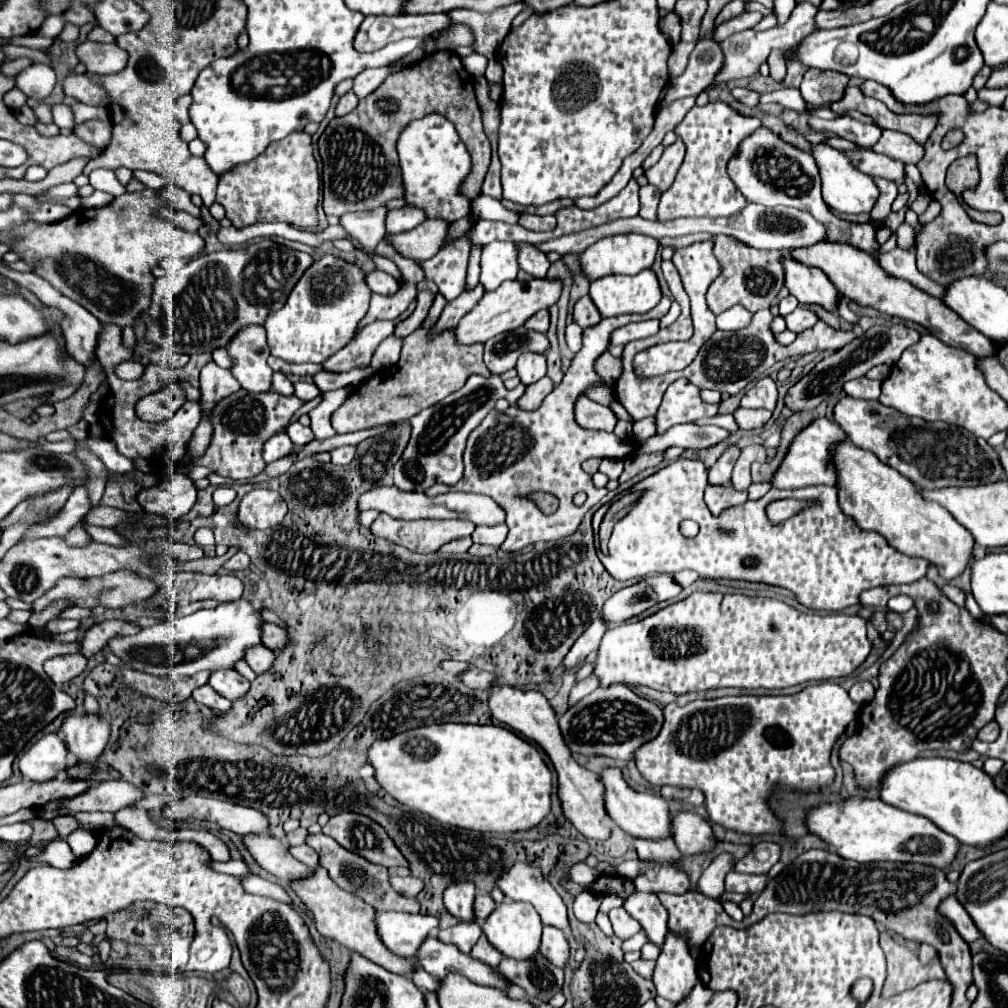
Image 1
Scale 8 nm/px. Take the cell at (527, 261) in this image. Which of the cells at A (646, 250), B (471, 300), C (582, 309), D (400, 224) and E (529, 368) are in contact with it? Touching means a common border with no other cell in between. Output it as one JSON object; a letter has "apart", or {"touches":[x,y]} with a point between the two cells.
{"A":"apart","B":"apart","C":"apart","D":"apart","E":"apart"}

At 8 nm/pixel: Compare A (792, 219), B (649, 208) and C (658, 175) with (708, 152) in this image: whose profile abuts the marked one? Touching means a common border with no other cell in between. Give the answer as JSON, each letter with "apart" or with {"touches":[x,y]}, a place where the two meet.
{"A":{"touches":[702,216]},"B":{"touches":[658,204]},"C":{"touches":[681,162]}}

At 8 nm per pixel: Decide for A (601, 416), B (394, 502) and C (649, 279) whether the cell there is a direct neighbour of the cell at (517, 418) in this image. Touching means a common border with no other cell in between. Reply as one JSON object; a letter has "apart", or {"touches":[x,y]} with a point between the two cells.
{"A":{"touches":[580,425]},"B":{"touches":[473,493]},"C":{"touches":[635,312]}}

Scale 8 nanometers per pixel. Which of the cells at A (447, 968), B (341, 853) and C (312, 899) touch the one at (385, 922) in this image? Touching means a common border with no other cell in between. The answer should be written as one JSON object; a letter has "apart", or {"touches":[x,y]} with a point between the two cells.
{"A":{"touches":[423,941]},"B":{"touches":[399,911]},"C":{"touches":[385,944]}}

